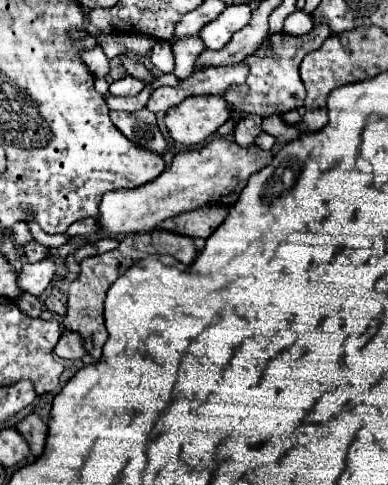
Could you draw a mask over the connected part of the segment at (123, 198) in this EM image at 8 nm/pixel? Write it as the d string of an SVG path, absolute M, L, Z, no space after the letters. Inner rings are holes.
M256 114L244 116L234 130L234 140L216 138L208 146L198 150L180 152L172 166L168 166L156 180L142 188L108 192L100 204L100 232L108 236L124 236L136 232L150 232L166 218L174 218L182 212L198 210L206 204L232 206L238 194L246 186L248 178L272 162L272 152L264 152L254 144L254 138L262 132L262 118ZM248 146L248 148L242 148Z

